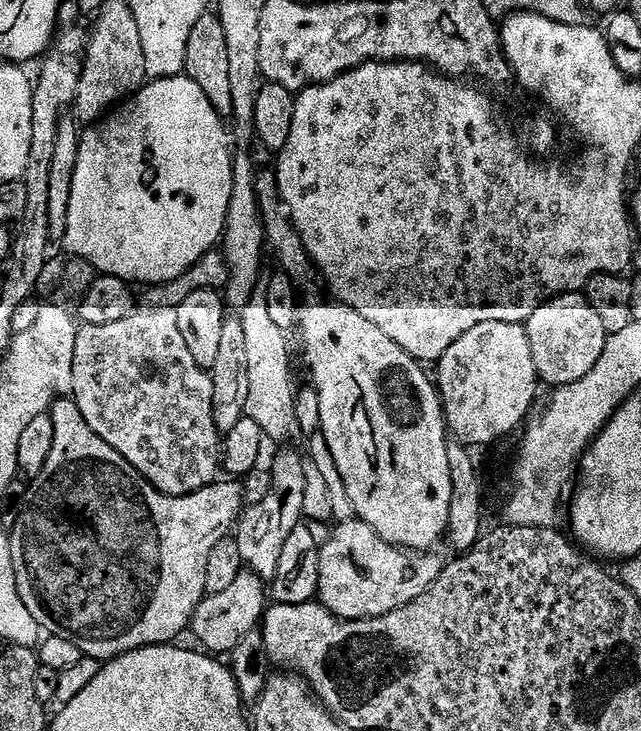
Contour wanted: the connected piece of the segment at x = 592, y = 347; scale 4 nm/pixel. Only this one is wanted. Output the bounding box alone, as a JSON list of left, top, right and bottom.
[526,292,609,386]

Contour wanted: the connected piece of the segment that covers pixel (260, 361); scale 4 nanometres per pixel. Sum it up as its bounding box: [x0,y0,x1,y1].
[242,287,297,441]

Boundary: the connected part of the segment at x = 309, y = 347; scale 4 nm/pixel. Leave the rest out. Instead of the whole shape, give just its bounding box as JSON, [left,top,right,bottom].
[298,302,452,550]

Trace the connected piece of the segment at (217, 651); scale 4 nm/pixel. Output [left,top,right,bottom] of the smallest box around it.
[190,570,267,656]

